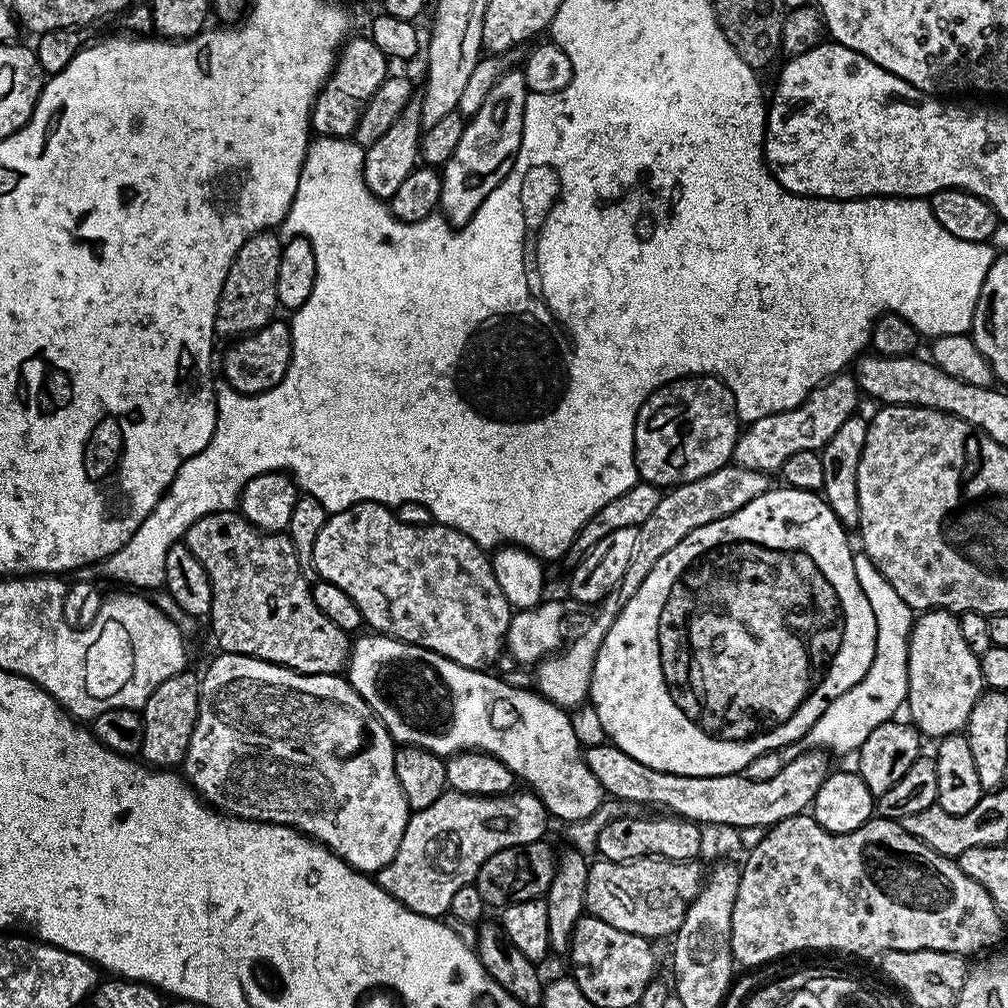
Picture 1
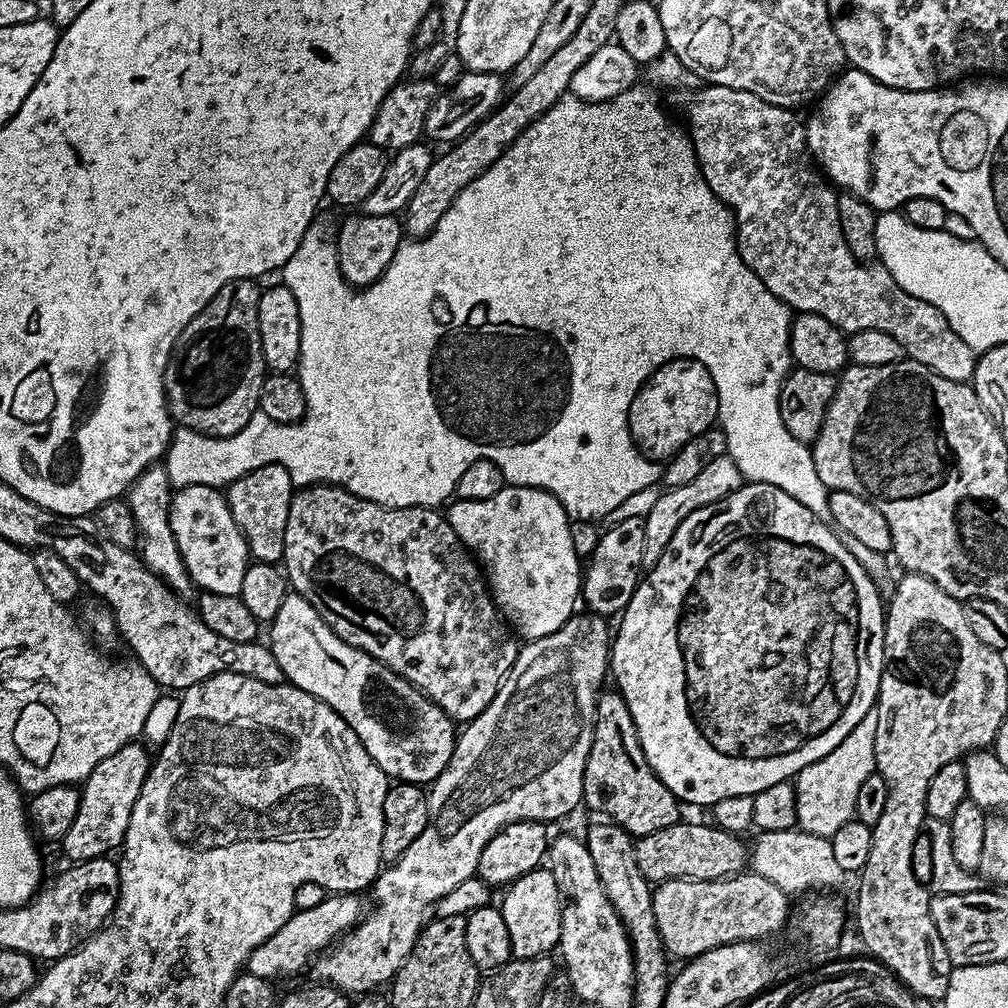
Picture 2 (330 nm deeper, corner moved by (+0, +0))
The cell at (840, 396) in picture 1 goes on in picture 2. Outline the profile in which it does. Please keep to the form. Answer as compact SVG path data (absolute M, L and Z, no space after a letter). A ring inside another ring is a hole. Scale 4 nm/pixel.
M725 454L714 458L714 462L709 462L692 481L686 482L686 486L661 491L650 512L644 515L644 525L646 526L645 565L654 565L658 562L658 558L662 558L662 550L666 550L670 538L674 538L674 530L678 530L678 526L682 526L682 522L686 522L686 518L690 518L690 514L694 514L694 510L698 510L702 506L710 506L714 502L726 498L730 493L736 492L741 483L742 477L738 466L732 461L731 456Z

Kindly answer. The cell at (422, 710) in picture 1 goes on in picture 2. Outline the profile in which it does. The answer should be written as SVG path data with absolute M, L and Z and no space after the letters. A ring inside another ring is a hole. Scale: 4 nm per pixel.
M289 594L282 602L282 610L278 610L278 614L270 621L270 628L270 647L274 658L278 658L278 666L282 666L285 681L329 704L348 723L350 730L358 734L367 753L386 776L401 783L421 786L431 784L440 776L453 756L458 728L452 717L447 716L424 692L370 654L342 642L342 638L330 630L318 610L314 610L306 598Z

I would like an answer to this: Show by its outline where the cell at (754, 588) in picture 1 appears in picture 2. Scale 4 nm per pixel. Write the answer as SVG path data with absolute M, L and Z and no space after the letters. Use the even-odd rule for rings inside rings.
M741 483L740 488L726 498L722 498L710 506L702 506L698 510L694 510L694 514L690 514L690 518L686 518L686 522L682 522L682 526L678 526L678 530L674 530L674 538L670 538L666 550L662 550L662 558L658 558L658 562L647 569L646 575L641 579L640 585L634 590L630 602L624 607L623 613L619 617L619 620L621 619L620 629L617 632L615 629L614 639L610 644L610 672L613 677L616 675L617 685L615 684L615 687L623 696L626 706L634 718L634 726L638 730L638 738L648 759L648 765L652 767L660 781L676 795L677 800L685 805L711 806L717 804L722 798L753 797L757 792L766 790L767 787L777 787L791 781L803 768L818 762L818 758L826 758L826 754L830 754L830 750L834 750L834 746L838 746L838 742L842 742L842 738L846 738L854 730L858 722L866 717L867 712L874 708L876 695L880 689L880 675L884 669L886 604L883 599L880 601L880 592L876 586L878 586L877 581L855 560L854 554L850 554L849 550L846 550L846 547L836 537L835 531L827 523L820 521L806 506L802 506L802 503L786 494L786 491L770 484Z

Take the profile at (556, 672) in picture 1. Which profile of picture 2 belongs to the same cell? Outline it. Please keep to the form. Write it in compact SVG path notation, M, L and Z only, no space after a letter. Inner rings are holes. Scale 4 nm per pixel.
M572 615L561 628L554 630L554 634L527 641L519 649L516 664L500 684L490 706L463 725L449 764L430 784L426 830L422 830L422 834L406 846L404 853L377 876L372 894L380 904L315 959L312 969L321 983L346 994L354 992L356 996L375 991L380 984L387 985L426 926L430 906L466 879L476 876L478 858L482 858L486 842L490 842L498 830L519 820L559 822L564 815L581 807L586 758L590 754L596 725L596 702L605 687L604 675L607 677L610 672L610 628L608 632L609 621L605 617L580 615ZM512 695L520 699L520 704L513 708Z

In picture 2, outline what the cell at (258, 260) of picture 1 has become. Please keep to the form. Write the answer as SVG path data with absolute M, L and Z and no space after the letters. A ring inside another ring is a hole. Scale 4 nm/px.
M255 279L226 282L214 298L182 330L164 371L164 399L168 415L179 427L201 432L203 436L238 434L260 407L262 382L266 375L262 338L258 330L258 302L262 291Z

